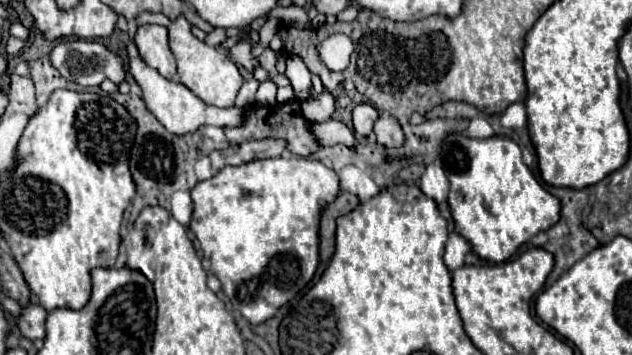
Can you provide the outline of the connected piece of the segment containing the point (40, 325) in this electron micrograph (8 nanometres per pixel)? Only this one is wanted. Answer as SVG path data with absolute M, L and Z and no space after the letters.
M30 305L30 307L22 307L22 313L16 317L16 325L20 329L20 333L26 339L44 339L46 331L44 331L44 321L46 321L46 309L40 305Z

